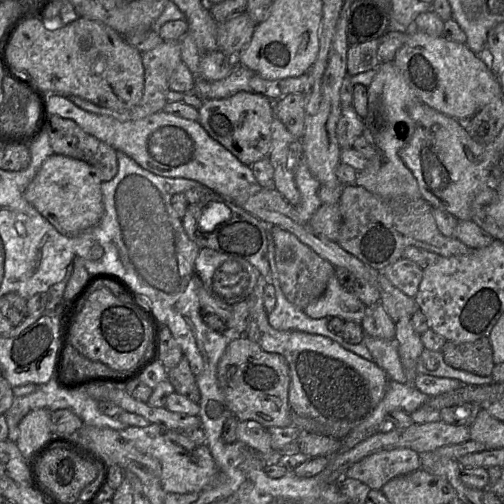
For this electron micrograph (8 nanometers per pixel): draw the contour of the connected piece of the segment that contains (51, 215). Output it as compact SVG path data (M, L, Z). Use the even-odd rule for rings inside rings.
M52 154L42 164L24 191L24 198L55 229L76 236L96 225L104 214L99 171L90 164L68 156Z

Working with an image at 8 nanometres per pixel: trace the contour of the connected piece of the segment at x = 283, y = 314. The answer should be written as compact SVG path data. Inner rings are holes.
M264 223L267 230L267 259L269 262L268 281L275 289L276 304L271 313L268 314L269 324L276 330L280 331L302 331L308 334L316 334L328 337L343 347L341 334L334 333L328 328L328 321L331 317L314 319L308 317L302 310L291 304L281 291L278 279L278 272L274 258L274 243L270 233L272 225Z

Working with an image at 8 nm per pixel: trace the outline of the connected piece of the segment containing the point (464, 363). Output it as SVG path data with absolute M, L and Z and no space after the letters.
M490 337L471 342L446 341L441 353L447 365L477 376L490 377L495 366Z

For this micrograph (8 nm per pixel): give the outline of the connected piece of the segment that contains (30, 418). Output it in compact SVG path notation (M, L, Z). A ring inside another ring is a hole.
M44 408L34 409L20 421L19 435L15 443L26 460L40 446L50 443L59 436L51 433L51 413Z

